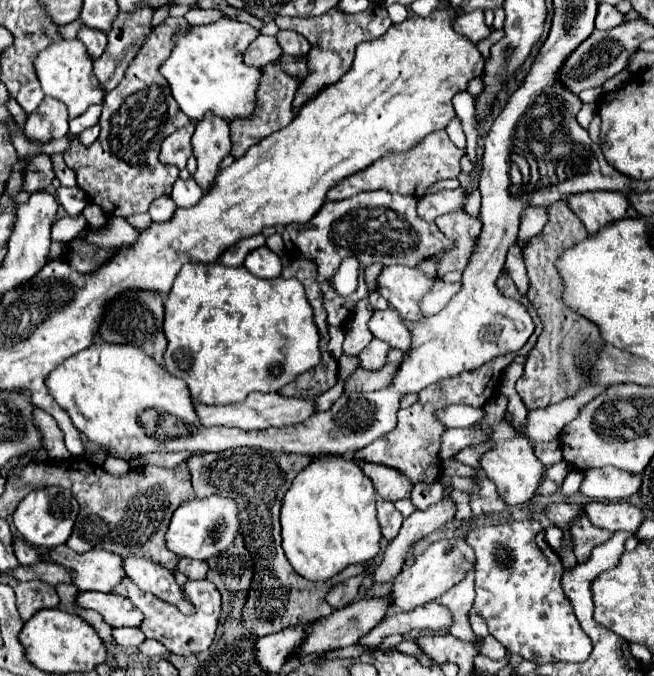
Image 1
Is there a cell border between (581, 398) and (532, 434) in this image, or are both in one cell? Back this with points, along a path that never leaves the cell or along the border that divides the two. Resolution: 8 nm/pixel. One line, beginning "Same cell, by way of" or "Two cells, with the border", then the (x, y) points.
Same cell, by way of (556, 418)

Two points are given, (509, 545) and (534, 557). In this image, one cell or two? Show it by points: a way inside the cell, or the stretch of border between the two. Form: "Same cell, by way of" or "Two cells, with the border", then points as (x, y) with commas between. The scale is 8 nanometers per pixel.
Same cell, by way of (521, 547)

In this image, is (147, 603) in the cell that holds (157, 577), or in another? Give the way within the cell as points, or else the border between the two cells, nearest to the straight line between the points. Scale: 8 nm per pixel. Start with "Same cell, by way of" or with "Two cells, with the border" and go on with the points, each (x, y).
Two cells, with the border (128, 577), (141, 590), (150, 592), (161, 600), (175, 605), (183, 614), (186, 614)

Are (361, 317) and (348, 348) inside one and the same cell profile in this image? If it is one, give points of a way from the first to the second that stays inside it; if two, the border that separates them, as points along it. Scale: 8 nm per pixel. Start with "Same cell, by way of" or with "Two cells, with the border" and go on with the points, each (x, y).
Same cell, by way of (357, 336)

